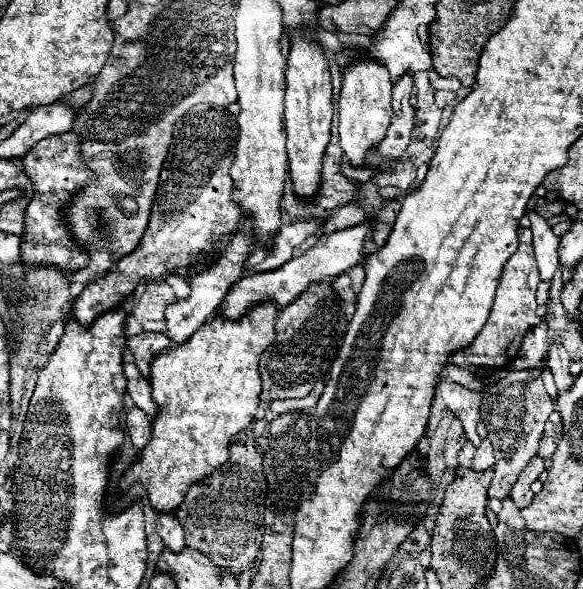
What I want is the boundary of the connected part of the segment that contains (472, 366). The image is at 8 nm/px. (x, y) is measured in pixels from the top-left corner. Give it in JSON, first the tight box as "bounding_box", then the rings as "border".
{"bounding_box":[450,229,542,377],"border":[[[520,229],[518,233],[520,237],[520,245],[518,251],[508,259],[498,291],[496,291],[496,299],[490,311],[490,317],[484,325],[484,329],[480,331],[480,335],[472,341],[472,345],[468,345],[464,351],[456,351],[456,355],[450,357],[450,361],[462,369],[468,369],[472,373],[476,373],[478,377],[486,377],[502,367],[506,367],[510,363],[510,359],[514,359],[522,347],[524,335],[534,329],[542,317],[538,317],[536,313],[536,287],[540,283],[540,273],[538,273],[538,265],[534,259],[534,249],[532,249],[532,231],[530,229]]]}

